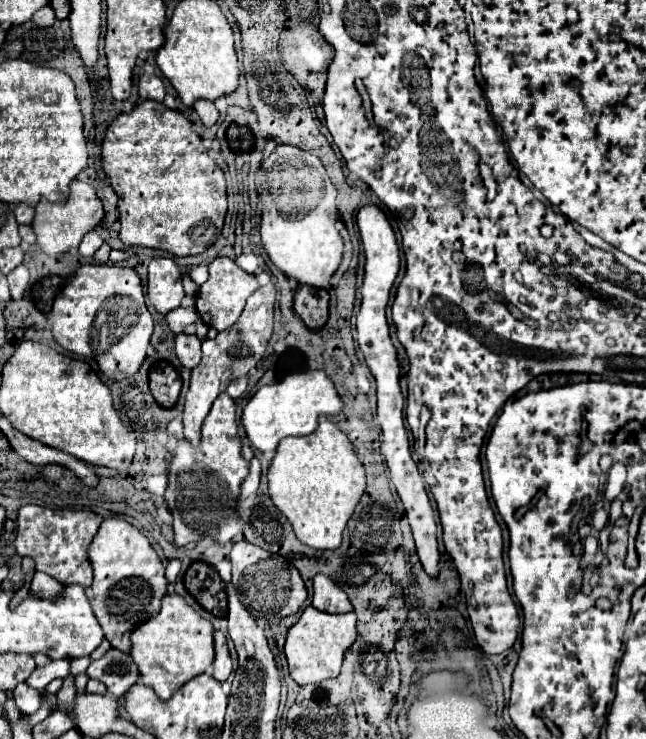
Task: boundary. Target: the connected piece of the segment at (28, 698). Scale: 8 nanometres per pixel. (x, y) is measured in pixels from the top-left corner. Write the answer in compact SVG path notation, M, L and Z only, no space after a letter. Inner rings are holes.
M28 683L16 685L16 689L12 691L12 695L14 695L14 699L16 699L16 703L18 703L18 707L20 707L20 711L22 711L24 715L32 715L32 713L38 711L42 697L40 697L40 693L38 693L36 689L32 689Z

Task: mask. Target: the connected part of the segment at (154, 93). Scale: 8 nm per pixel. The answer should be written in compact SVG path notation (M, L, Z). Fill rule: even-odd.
M144 73L140 77L140 83L138 83L138 93L140 93L140 99L154 99L154 101L164 101L164 95L166 95L166 89L164 89L164 83L158 75L150 75L150 73Z

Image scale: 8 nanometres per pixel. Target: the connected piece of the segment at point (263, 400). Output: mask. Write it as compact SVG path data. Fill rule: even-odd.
M324 371L292 373L280 383L264 385L248 401L242 413L242 425L254 449L270 451L276 449L284 437L310 435L318 427L320 415L338 415L342 411L342 399L336 391L334 381Z

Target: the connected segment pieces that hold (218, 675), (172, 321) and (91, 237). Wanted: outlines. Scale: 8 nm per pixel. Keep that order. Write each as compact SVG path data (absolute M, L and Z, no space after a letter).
M216 631L214 639L216 639L216 659L214 659L212 677L218 679L218 681L226 681L230 671L232 671L232 659L230 659L230 653L228 653L226 637L220 631Z
M178 307L178 309L174 309L174 311L170 311L170 313L166 315L166 321L168 321L170 329L172 329L176 335L182 333L184 327L190 325L190 323L194 323L196 319L198 319L198 311L196 311L194 307Z
M90 231L90 233L84 235L78 251L80 251L80 255L84 255L84 257L92 257L92 255L100 249L102 243L104 243L104 239L102 239L96 231Z

